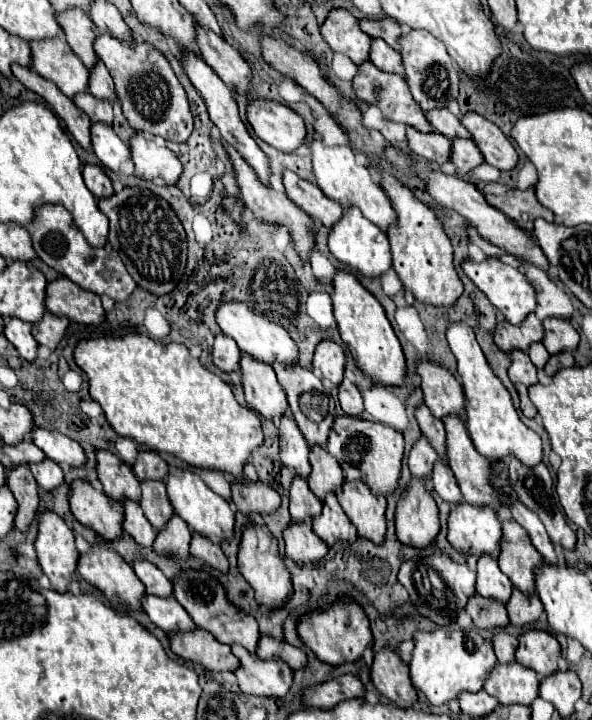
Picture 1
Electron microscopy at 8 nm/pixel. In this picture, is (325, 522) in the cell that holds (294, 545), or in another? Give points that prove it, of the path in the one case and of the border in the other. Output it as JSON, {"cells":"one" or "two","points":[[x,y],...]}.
{"cells":"two","points":[[311,524],[313,532],[317,534],[317,536],[320,536],[330,547]]}

